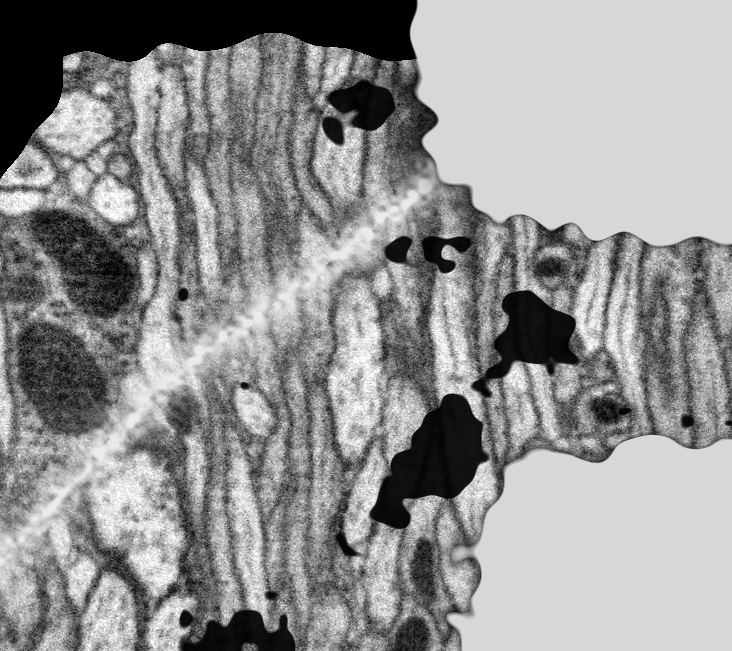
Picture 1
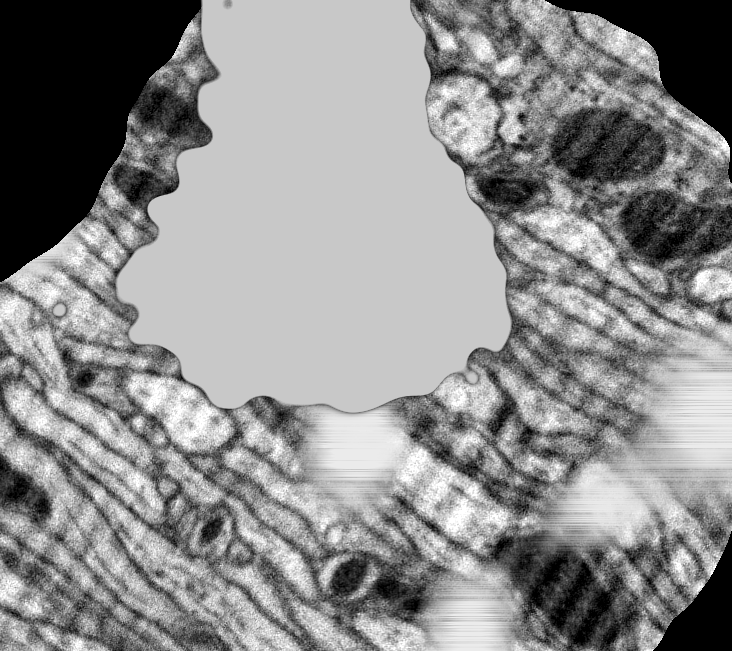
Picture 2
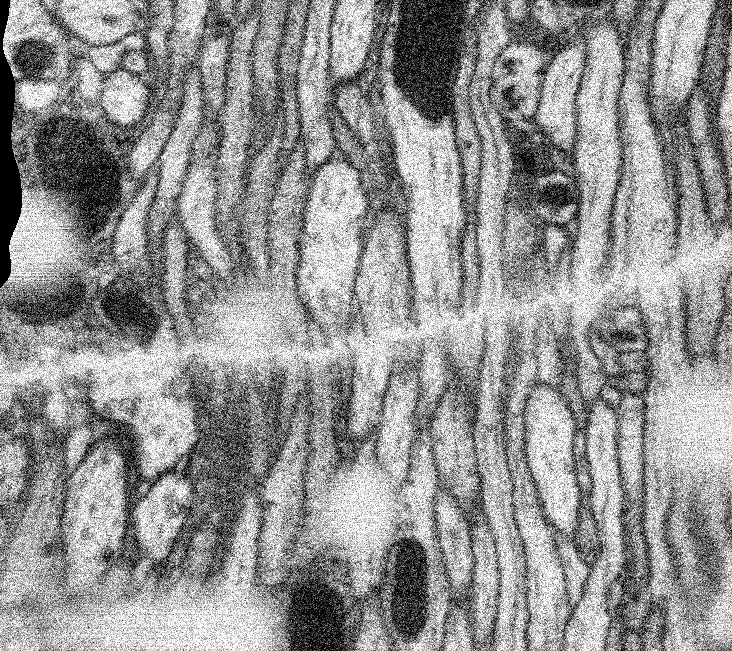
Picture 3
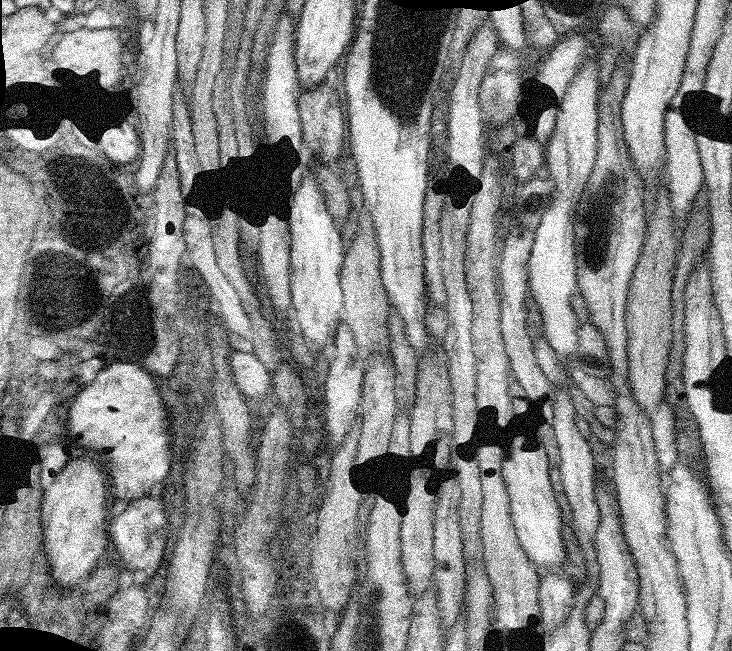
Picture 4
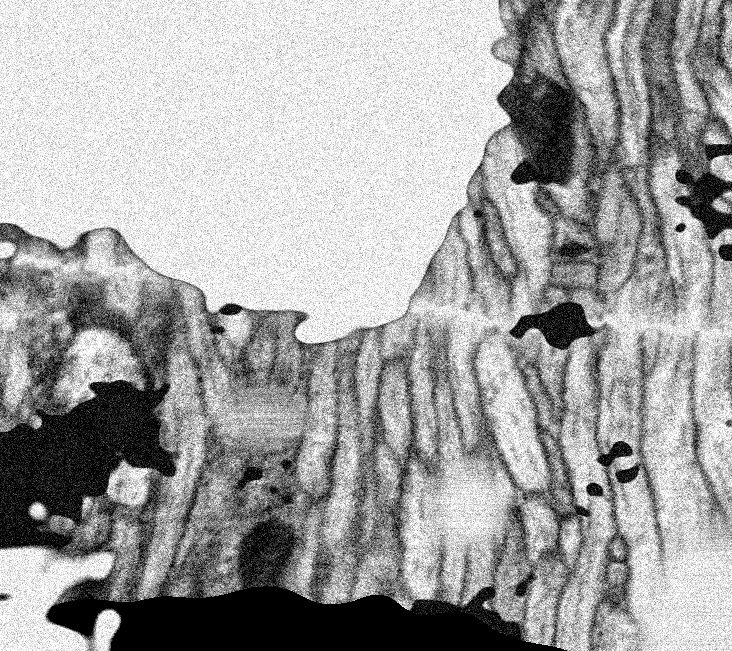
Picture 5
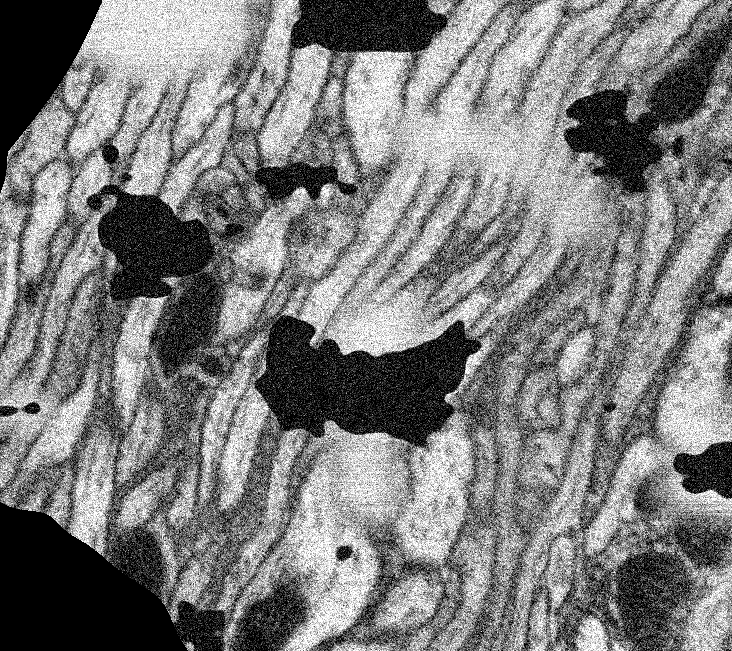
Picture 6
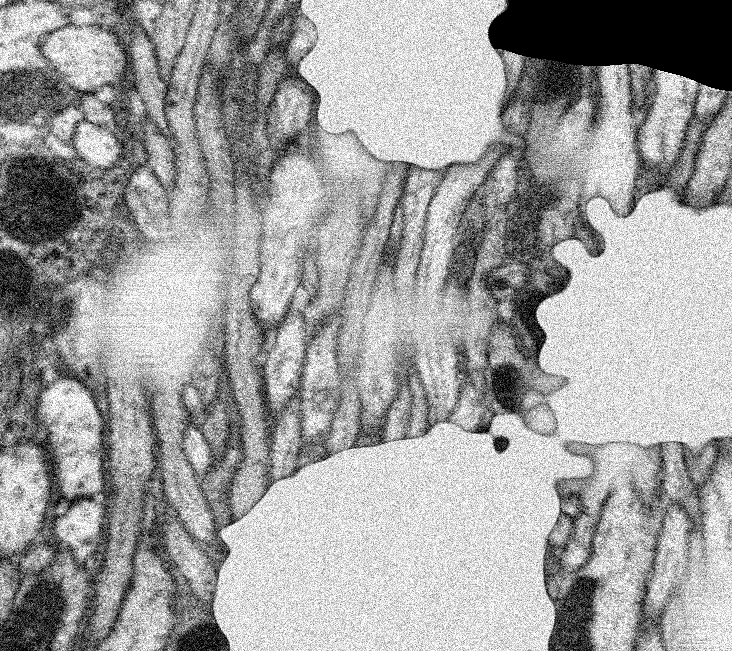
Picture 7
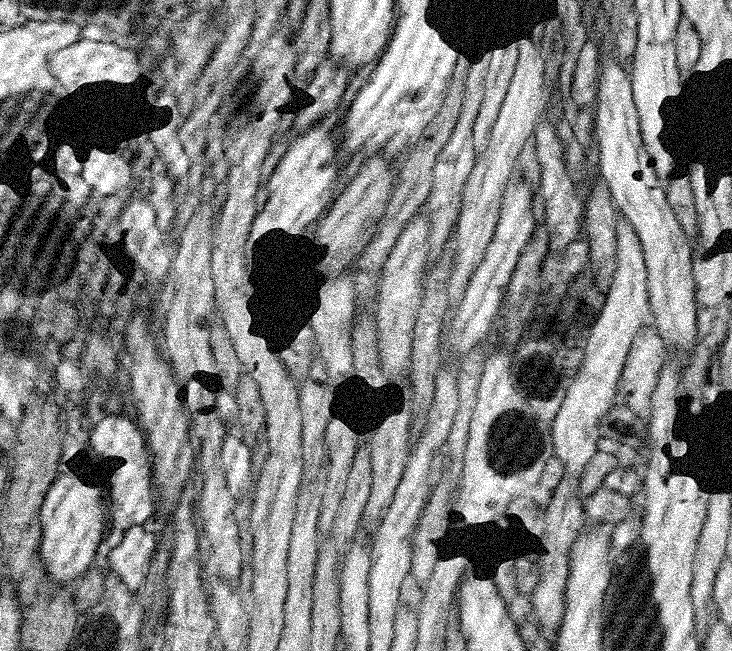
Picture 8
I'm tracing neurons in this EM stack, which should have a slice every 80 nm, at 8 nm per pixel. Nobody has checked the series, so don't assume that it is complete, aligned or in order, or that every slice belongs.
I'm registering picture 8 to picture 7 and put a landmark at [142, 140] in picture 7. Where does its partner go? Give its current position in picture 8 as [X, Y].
[145, 160]

